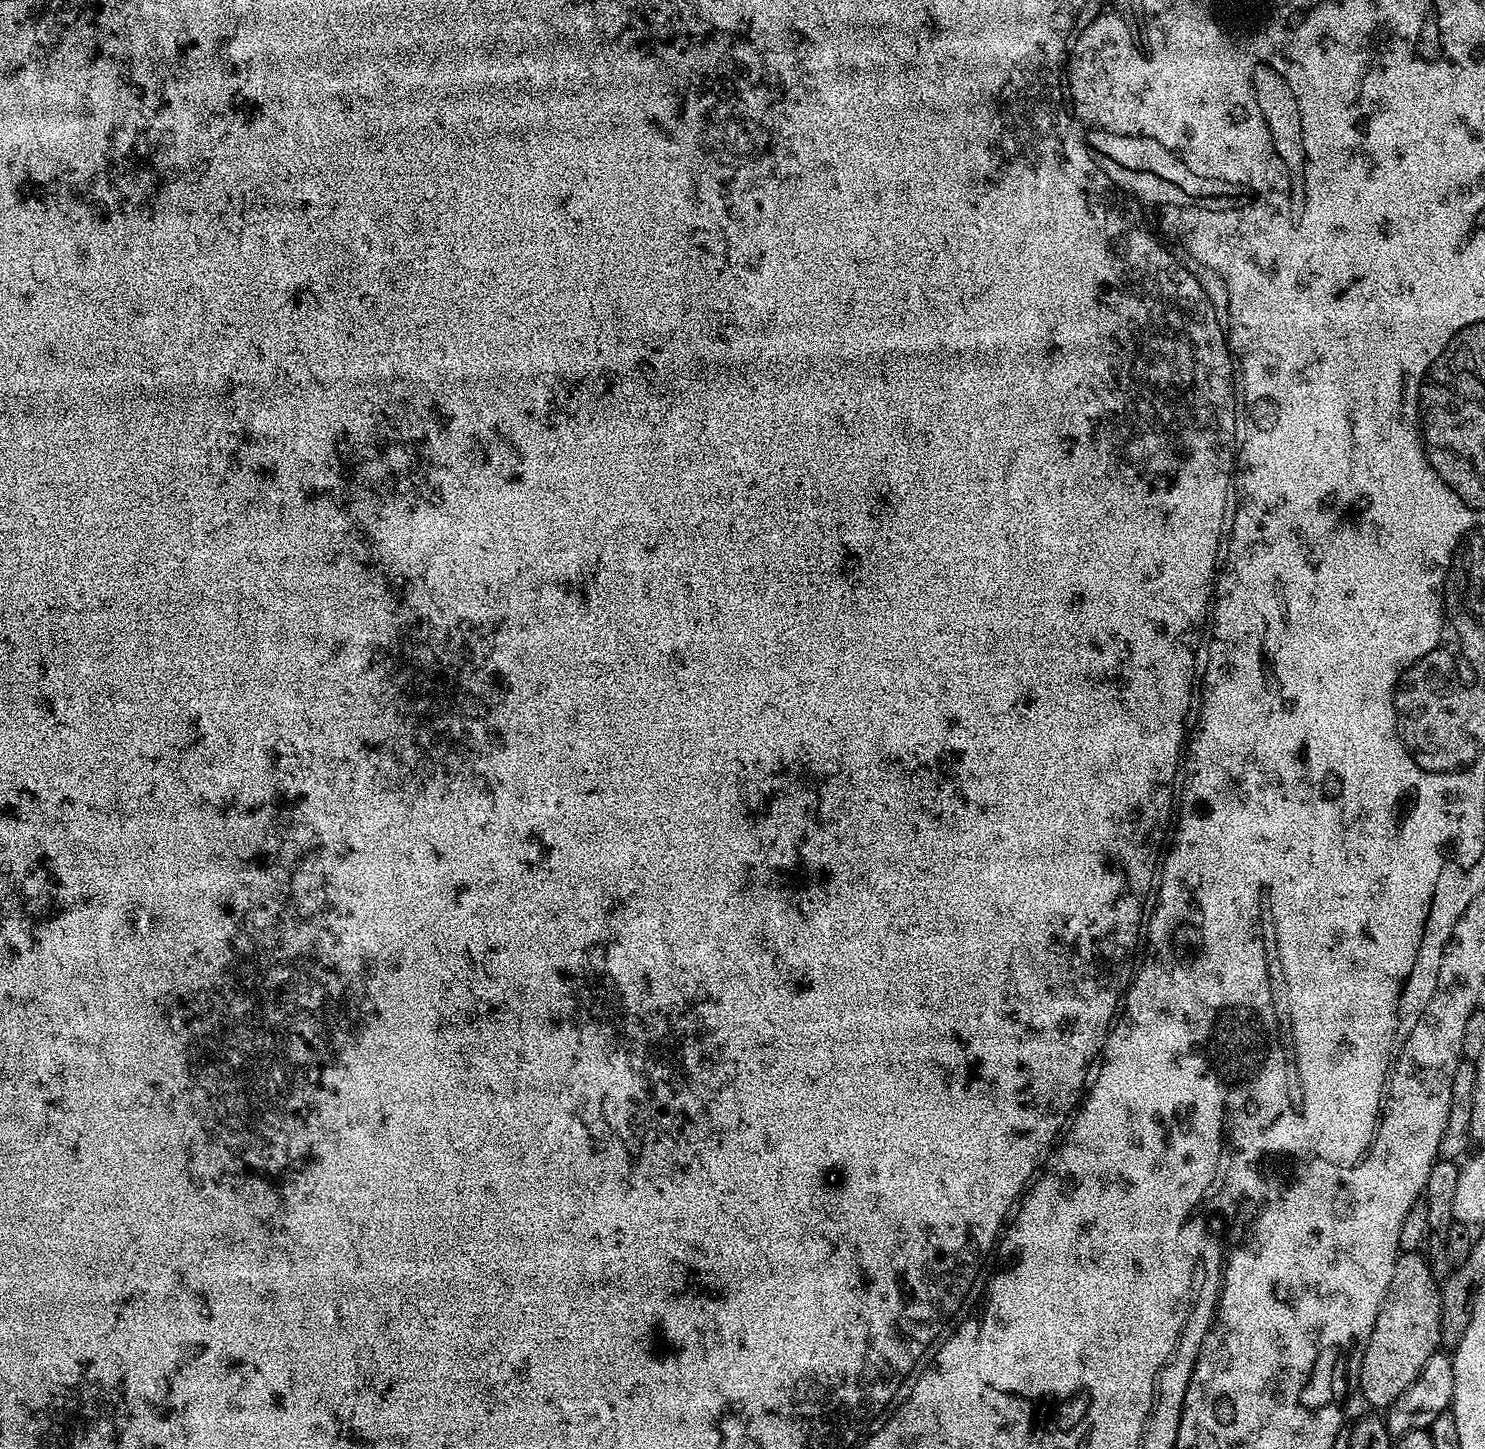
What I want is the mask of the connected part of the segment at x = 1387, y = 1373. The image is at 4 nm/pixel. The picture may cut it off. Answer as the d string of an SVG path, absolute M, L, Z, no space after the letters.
M1406 1252L1396 1257L1394 1278L1390 1278L1390 1286L1386 1290L1386 1298L1378 1310L1378 1318L1374 1322L1374 1330L1363 1345L1364 1357L1360 1360L1360 1392L1364 1400L1376 1410L1386 1410L1418 1378L1422 1366L1441 1347L1440 1339L1440 1284L1432 1272L1427 1259L1420 1252Z

